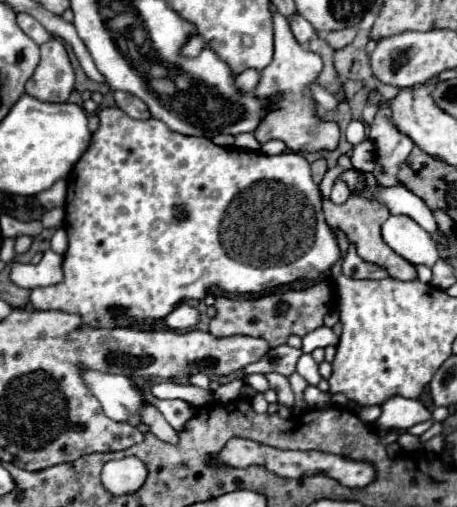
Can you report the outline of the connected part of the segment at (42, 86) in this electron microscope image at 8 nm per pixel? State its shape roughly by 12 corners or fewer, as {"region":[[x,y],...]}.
{"region":[[57,39],[39,49],[41,63],[25,93],[65,103],[75,83],[67,51]]}

